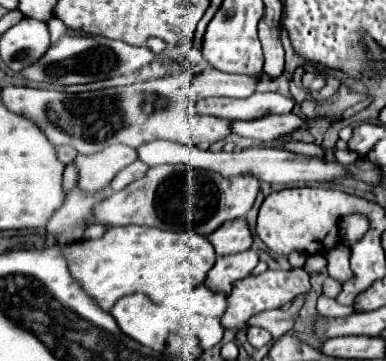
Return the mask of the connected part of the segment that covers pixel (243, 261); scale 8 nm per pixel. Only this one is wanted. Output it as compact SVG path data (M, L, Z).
M251 249L227 257L217 257L213 269L205 277L205 285L207 289L215 289L217 293L229 293L233 289L233 283L245 279L255 265L257 253Z

